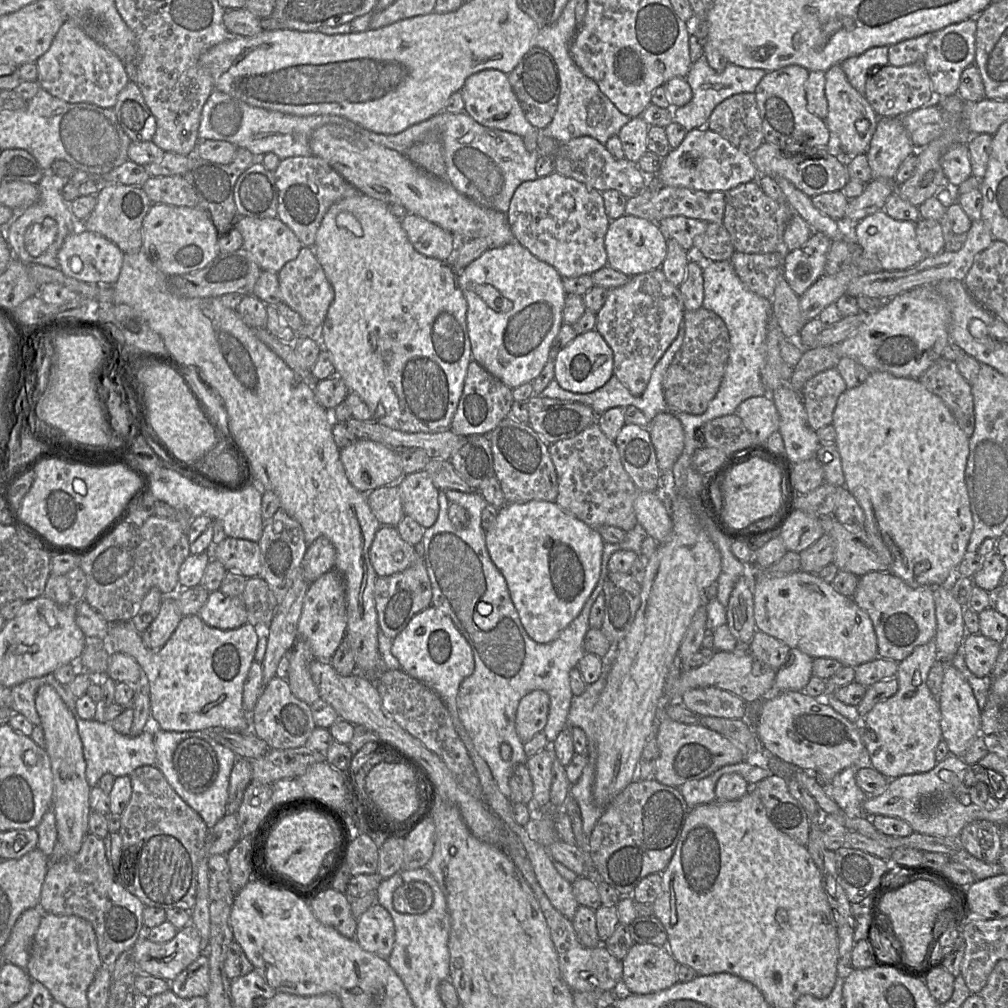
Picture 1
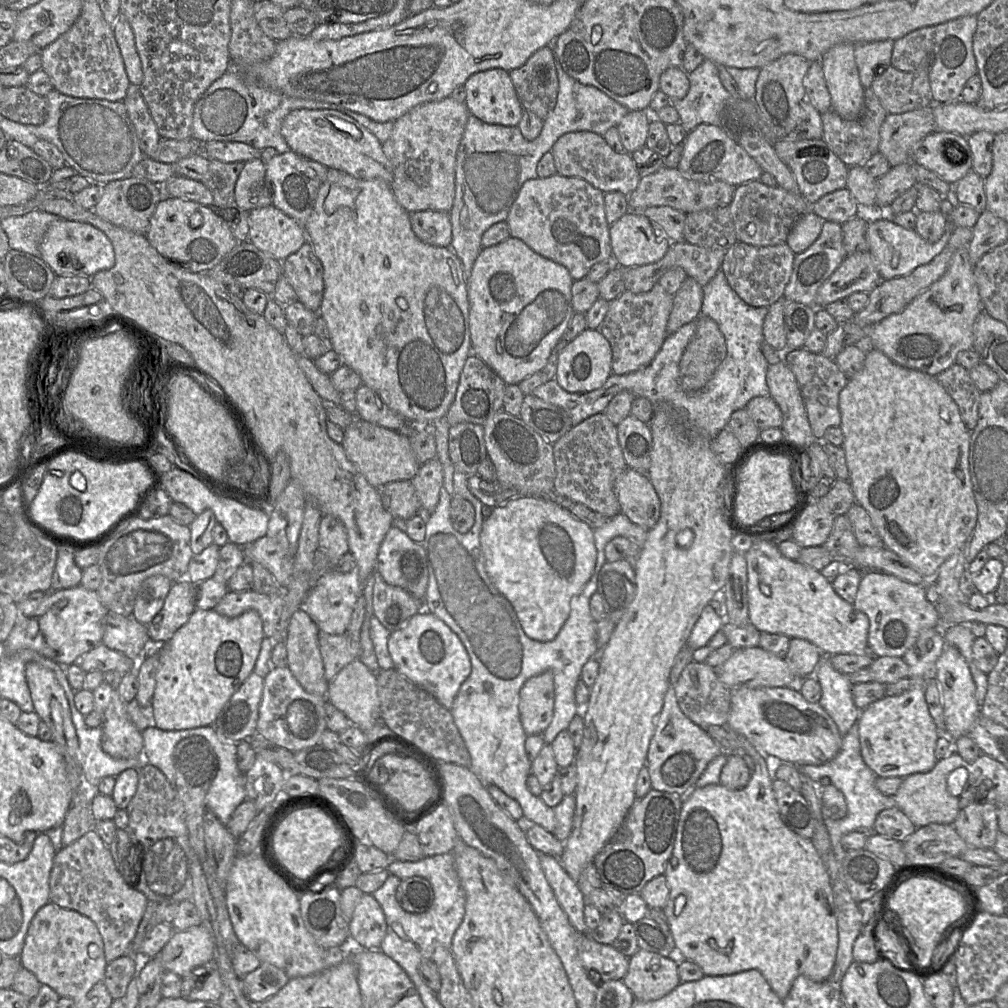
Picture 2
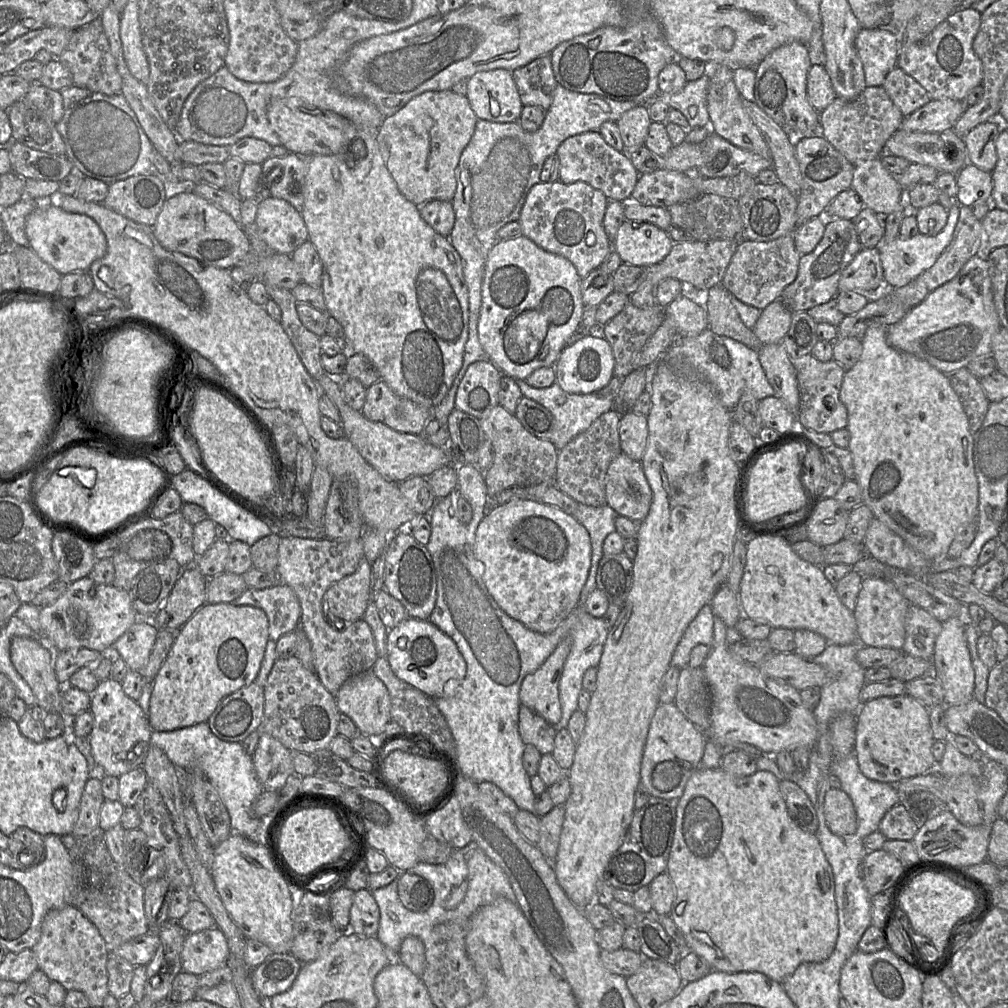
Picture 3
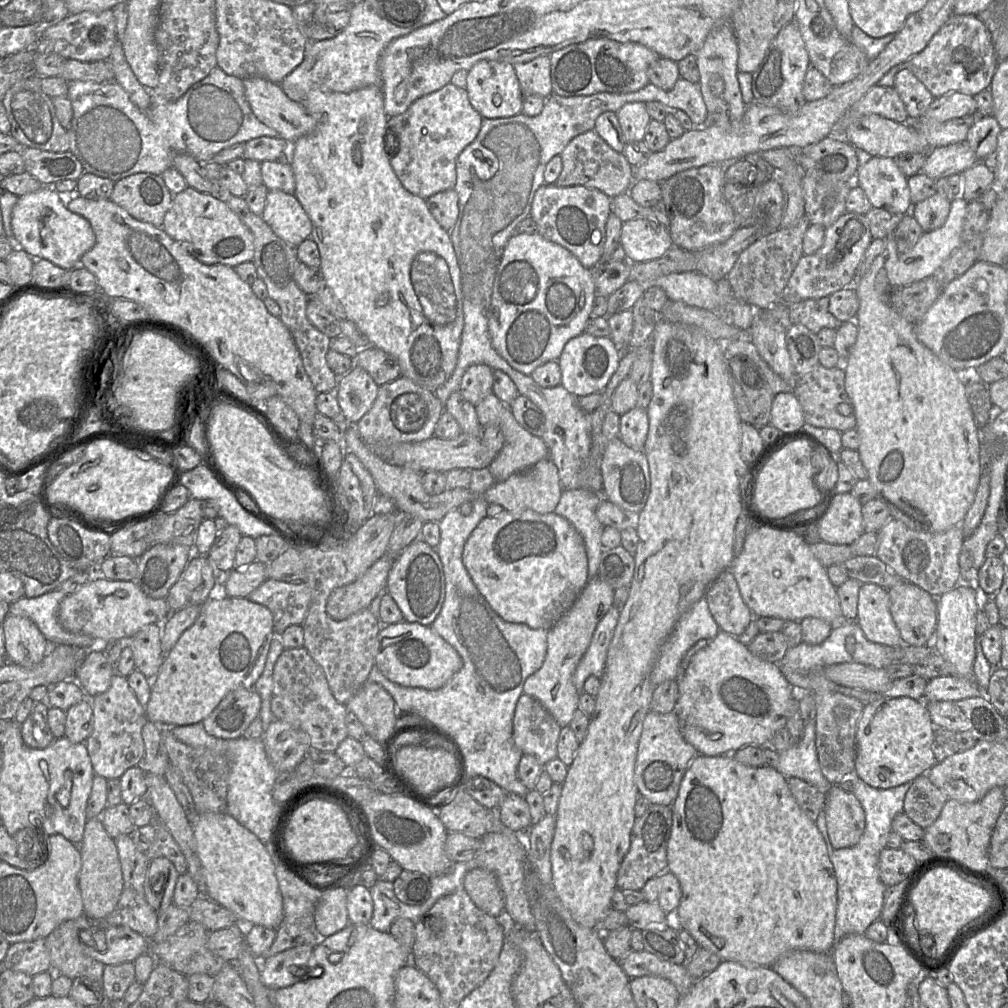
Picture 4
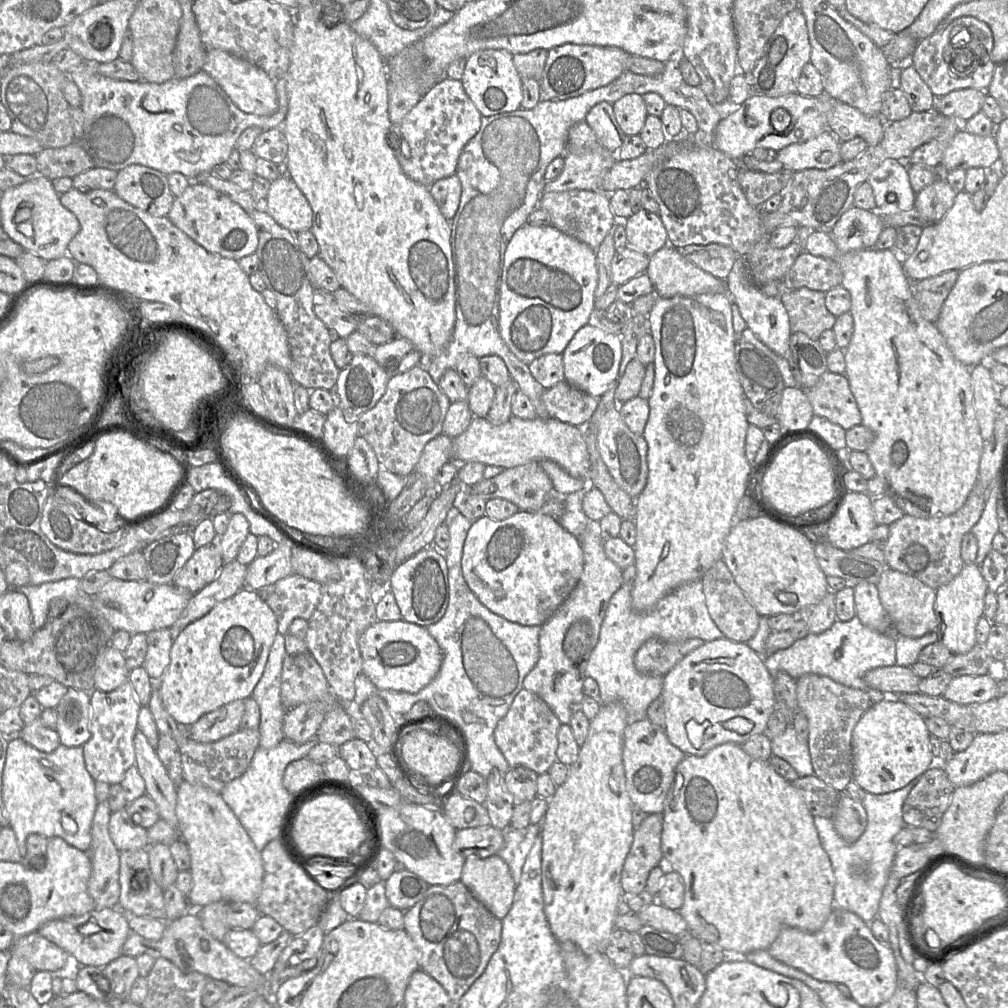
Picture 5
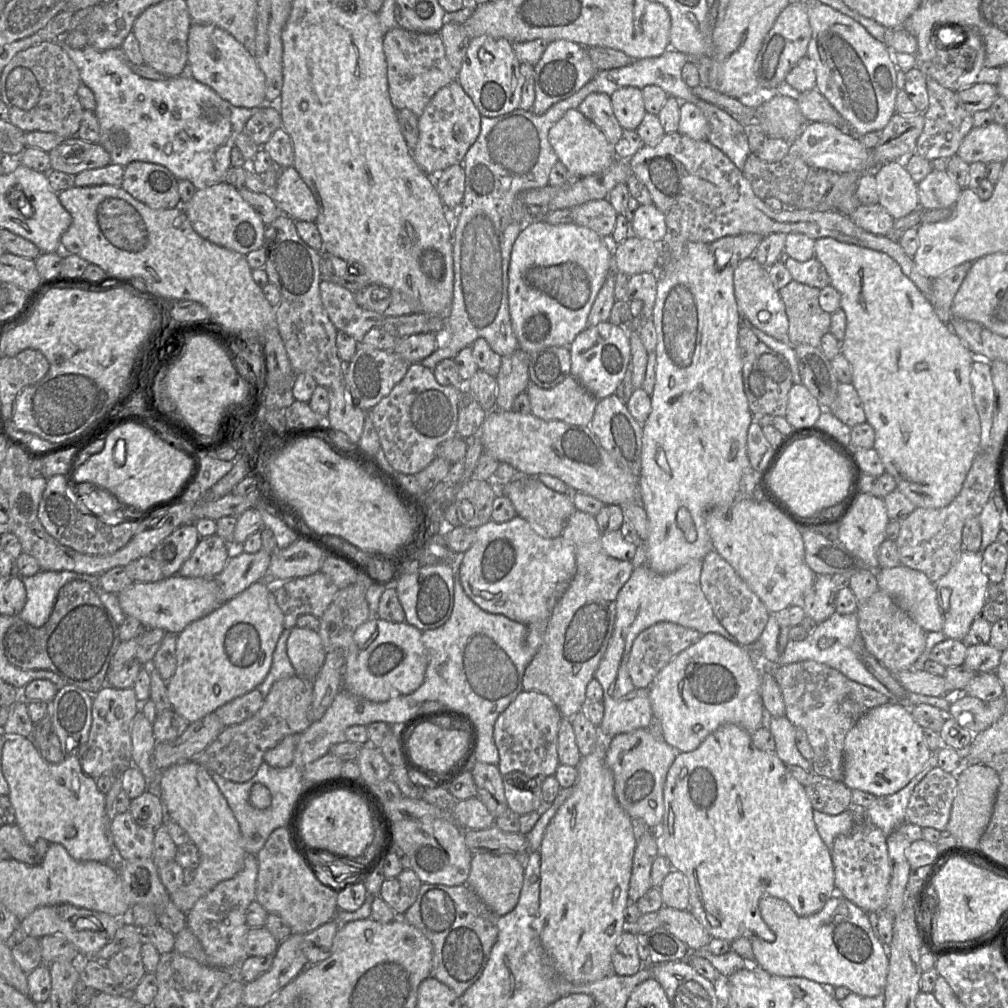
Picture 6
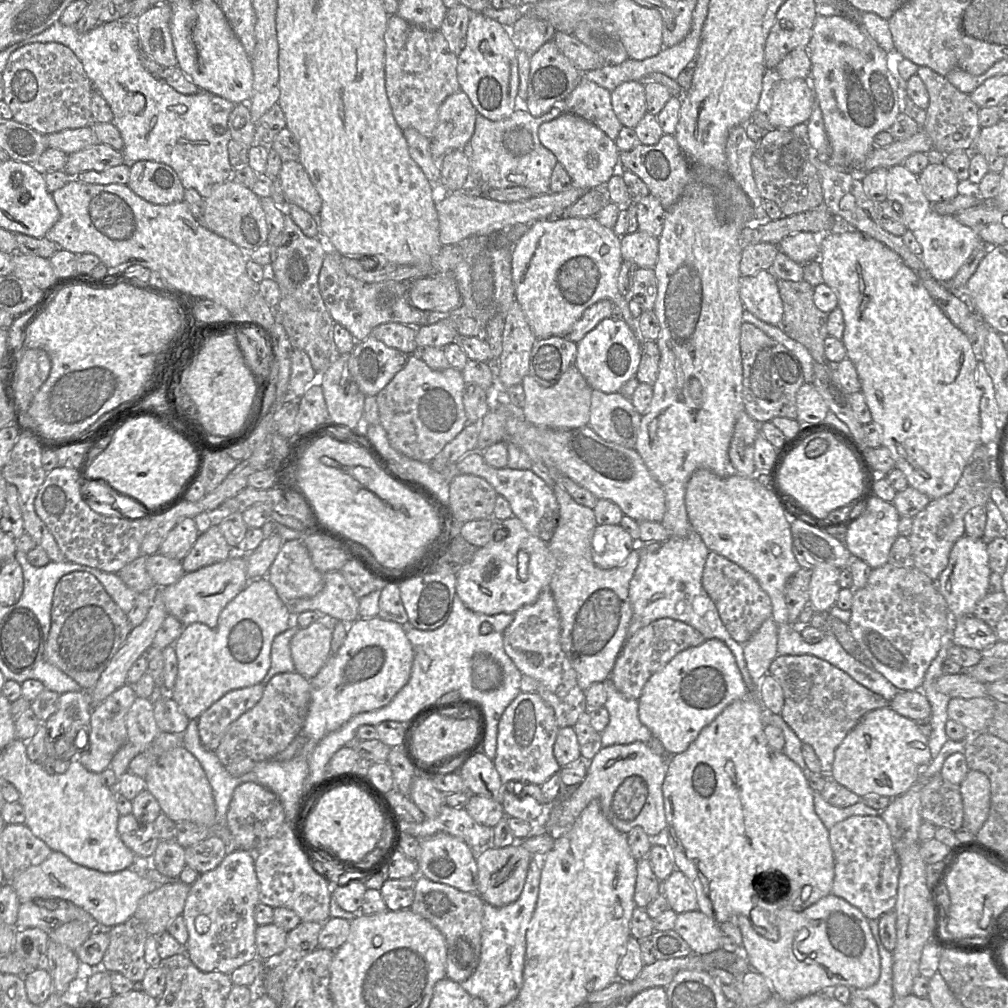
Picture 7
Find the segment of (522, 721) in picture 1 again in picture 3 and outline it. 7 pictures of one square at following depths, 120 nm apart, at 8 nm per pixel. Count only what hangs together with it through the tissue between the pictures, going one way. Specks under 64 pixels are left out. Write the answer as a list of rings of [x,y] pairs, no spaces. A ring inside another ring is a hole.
[[[562,639],[546,661],[524,678],[520,688],[520,703],[551,725],[558,724],[562,717],[559,683],[570,650],[571,639]]]

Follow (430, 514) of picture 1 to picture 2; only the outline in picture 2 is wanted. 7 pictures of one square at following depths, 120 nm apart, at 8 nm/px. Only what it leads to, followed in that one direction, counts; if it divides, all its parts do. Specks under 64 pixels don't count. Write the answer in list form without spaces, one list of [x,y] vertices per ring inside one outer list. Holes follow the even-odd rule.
[[[438,458],[421,465],[411,481],[422,509],[432,514],[437,508],[440,490],[443,487],[443,467]]]

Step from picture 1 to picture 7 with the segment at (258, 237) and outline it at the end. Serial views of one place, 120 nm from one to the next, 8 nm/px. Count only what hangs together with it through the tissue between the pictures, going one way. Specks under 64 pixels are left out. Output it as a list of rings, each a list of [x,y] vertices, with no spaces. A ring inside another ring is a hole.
[[[299,161],[282,162],[278,175],[287,204],[295,204],[315,218],[321,210],[321,197]]]

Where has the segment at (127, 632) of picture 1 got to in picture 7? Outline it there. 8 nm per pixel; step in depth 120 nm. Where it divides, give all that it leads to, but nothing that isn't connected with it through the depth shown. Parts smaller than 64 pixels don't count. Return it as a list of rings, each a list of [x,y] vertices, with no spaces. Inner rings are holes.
[[[266,577],[250,580],[220,612],[218,624],[210,628],[195,622],[183,627],[173,646],[178,661],[175,684],[169,692],[189,720],[197,718],[227,692],[259,684],[271,666],[271,647],[274,638],[289,629],[290,613],[274,586]]]

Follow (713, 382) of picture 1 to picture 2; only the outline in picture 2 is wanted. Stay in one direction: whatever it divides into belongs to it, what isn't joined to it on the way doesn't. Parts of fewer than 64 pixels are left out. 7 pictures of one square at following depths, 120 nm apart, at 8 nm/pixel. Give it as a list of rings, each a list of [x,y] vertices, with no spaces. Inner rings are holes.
[[[699,315],[696,331],[679,363],[678,383],[686,393],[696,393],[713,377],[724,361],[727,347],[717,323]]]

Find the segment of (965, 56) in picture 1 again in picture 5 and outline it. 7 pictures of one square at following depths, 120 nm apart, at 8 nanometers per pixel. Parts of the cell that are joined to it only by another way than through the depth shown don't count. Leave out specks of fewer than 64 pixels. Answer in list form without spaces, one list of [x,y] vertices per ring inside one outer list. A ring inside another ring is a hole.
[[[970,16],[960,17],[948,25],[940,25],[933,34],[919,41],[911,62],[935,97],[942,97],[951,91],[966,88],[987,91],[997,67],[992,60],[993,46],[993,33],[985,22]],[[956,47],[970,47],[979,59],[978,66],[969,76],[961,76],[960,70],[954,64],[954,54],[963,50]]]

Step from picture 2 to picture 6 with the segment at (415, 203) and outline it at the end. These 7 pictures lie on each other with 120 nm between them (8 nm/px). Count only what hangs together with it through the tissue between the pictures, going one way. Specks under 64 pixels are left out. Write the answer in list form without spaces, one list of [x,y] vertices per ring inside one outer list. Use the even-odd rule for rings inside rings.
[[[455,80],[439,89],[418,117],[419,136],[412,157],[431,177],[455,164],[462,164],[465,154],[480,133],[481,114],[460,83]]]

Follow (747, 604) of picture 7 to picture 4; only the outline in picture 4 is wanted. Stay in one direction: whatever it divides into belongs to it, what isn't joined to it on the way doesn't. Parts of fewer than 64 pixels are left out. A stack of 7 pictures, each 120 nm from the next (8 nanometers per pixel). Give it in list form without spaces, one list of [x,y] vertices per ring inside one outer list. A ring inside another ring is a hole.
[[[730,569],[721,572],[711,583],[705,599],[720,630],[734,637],[741,635],[754,617],[743,601]]]

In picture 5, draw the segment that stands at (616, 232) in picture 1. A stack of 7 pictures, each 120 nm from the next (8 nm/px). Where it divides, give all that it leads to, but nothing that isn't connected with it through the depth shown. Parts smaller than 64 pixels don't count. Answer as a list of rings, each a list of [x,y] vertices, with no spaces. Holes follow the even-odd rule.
[[[644,208],[623,222],[628,246],[647,256],[668,245],[668,234],[658,214]]]

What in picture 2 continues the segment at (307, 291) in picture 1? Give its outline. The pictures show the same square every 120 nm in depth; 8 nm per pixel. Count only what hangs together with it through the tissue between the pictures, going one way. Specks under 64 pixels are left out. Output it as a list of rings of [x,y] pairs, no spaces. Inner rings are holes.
[[[310,243],[282,262],[282,276],[292,286],[298,301],[318,313],[324,294],[323,266]]]

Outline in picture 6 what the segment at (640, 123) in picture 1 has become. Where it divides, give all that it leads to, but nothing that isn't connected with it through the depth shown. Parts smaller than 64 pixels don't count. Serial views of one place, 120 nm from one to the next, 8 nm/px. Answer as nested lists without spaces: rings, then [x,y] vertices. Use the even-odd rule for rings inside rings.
[[[623,87],[616,90],[610,99],[620,126],[625,130],[636,130],[646,113],[642,91],[637,87]]]

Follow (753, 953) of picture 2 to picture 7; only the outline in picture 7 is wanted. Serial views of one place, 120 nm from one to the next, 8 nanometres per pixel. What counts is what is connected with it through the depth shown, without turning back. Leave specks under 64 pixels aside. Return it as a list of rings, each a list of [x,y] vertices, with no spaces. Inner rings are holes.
[[[746,696],[726,707],[717,717],[706,726],[689,748],[680,754],[668,758],[668,771],[663,782],[664,809],[667,820],[667,847],[672,854],[676,869],[681,871],[690,881],[697,895],[698,910],[713,918],[718,924],[734,920],[742,915],[749,918],[751,924],[762,937],[777,941],[779,932],[775,925],[775,914],[757,907],[762,897],[789,896],[789,905],[796,912],[801,912],[832,893],[834,879],[834,855],[829,840],[829,830],[825,827],[814,809],[814,790],[811,789],[805,772],[783,752],[773,749],[766,738],[766,710],[757,696]],[[775,876],[776,888],[766,893],[762,888],[762,879]]]

